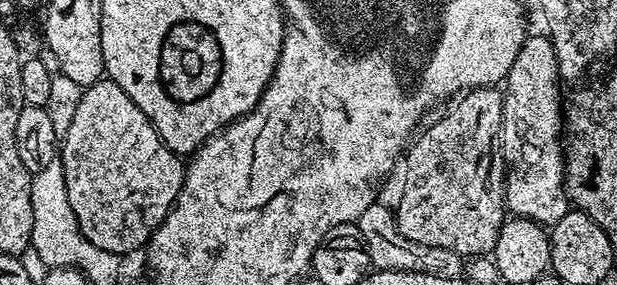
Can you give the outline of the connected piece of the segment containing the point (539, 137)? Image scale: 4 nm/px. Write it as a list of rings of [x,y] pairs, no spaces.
[[[544,34],[529,35],[502,84],[504,105],[498,148],[504,151],[504,164],[508,167],[508,176],[503,177],[507,211],[545,226],[558,223],[570,211],[564,190],[560,87],[558,58],[551,40]]]

